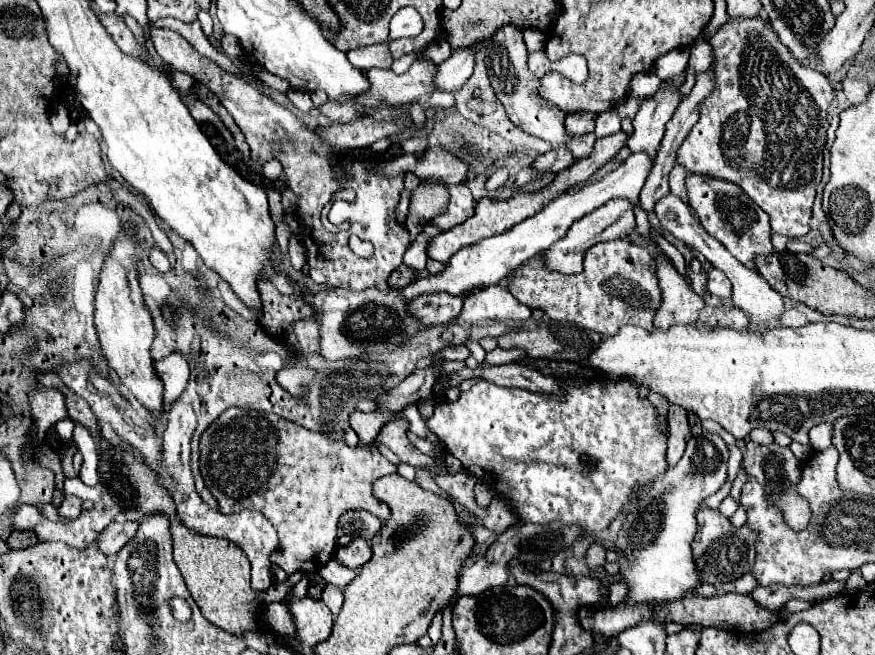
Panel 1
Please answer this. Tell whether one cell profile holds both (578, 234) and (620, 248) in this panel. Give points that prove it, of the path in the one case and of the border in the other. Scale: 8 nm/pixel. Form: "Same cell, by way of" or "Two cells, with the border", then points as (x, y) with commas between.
Two cells, with the border (572, 274), (582, 273), (584, 258), (587, 251), (593, 245), (598, 245), (605, 241), (614, 241), (615, 239), (629, 239)

